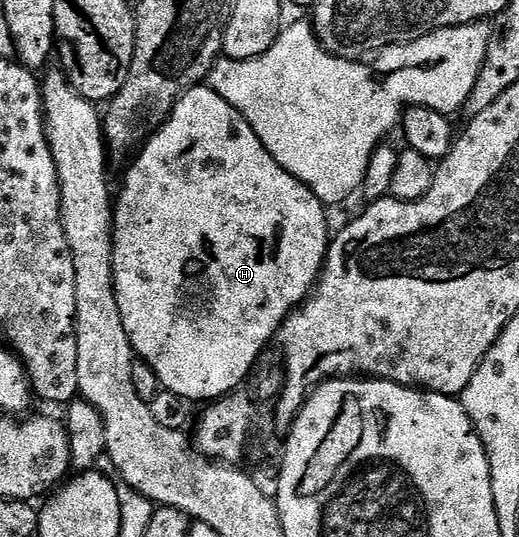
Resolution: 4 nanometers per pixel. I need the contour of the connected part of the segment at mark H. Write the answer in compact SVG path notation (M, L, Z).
M197 86L191 88L189 92L185 92L176 102L175 108L172 109L172 115L164 121L164 124L144 141L142 147L139 149L138 155L135 157L136 161L128 168L128 173L124 176L124 185L121 186L120 192L118 188L118 195L114 200L114 215L112 217L112 227L114 229L113 252L115 254L115 278L116 278L116 297L120 306L120 313L124 318L124 325L128 331L128 337L132 343L133 353L137 357L140 356L149 364L150 367L156 371L156 376L161 380L163 387L174 394L182 394L182 398L193 402L211 402L219 400L221 396L231 396L237 391L236 388L244 379L253 375L254 369L259 365L261 356L264 355L268 344L272 339L277 339L278 333L284 327L284 321L292 315L293 311L300 307L312 295L321 273L324 270L324 261L328 259L328 245L330 243L330 232L328 236L328 212L329 209L320 201L315 193L311 192L305 184L298 178L294 178L280 165L275 158L266 150L266 146L262 146L262 142L258 138L258 134L250 126L248 119L239 112L234 106L217 94L213 88L207 86Z

